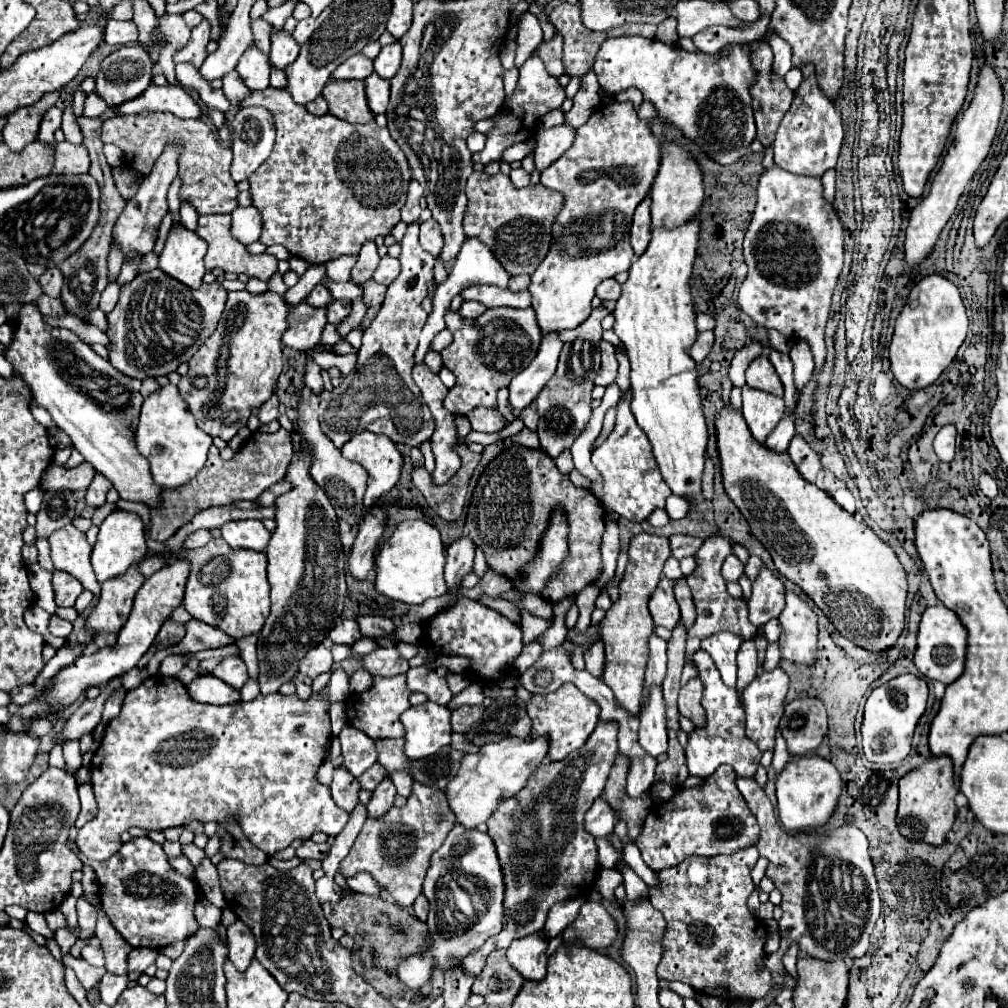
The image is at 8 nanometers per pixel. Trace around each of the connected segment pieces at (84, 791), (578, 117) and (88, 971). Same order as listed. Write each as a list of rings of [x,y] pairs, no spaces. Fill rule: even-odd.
[[[81,785],[81,787],[79,787],[79,799],[81,803],[81,813],[79,813],[77,821],[75,821],[75,825],[69,830],[70,838],[73,841],[76,841],[79,829],[81,829],[89,819],[93,819],[93,817],[97,815],[97,801],[95,801],[95,795],[93,795],[91,785]]]
[[[587,71],[587,75],[581,77],[581,87],[577,91],[577,95],[573,97],[573,107],[569,113],[565,113],[565,123],[569,127],[573,127],[577,131],[577,127],[581,127],[583,123],[587,123],[587,119],[591,117],[591,113],[599,107],[601,99],[599,99],[599,83],[595,77],[595,71]]]
[[[71,955],[63,957],[63,965],[71,967],[77,973],[77,979],[81,981],[81,985],[85,987],[85,991],[89,993],[91,989],[95,989],[101,981],[101,977],[105,975],[105,967],[91,967],[87,963],[81,963],[79,959],[73,959]]]

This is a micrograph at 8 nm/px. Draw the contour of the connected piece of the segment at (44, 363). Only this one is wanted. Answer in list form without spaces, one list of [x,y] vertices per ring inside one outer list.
[[[29,303],[21,307],[15,329],[15,341],[11,349],[5,351],[5,357],[11,361],[15,373],[21,375],[21,379],[31,387],[33,399],[51,413],[57,427],[71,437],[73,447],[85,457],[85,461],[89,461],[101,475],[105,475],[113,483],[121,499],[145,503],[147,507],[155,507],[155,503],[159,503],[161,491],[159,487],[155,487],[155,481],[151,479],[147,459],[143,459],[143,455],[139,455],[135,447],[135,431],[127,431],[127,423],[131,423],[131,419],[139,415],[143,405],[139,379],[131,379],[121,371],[115,371],[115,367],[111,367],[109,361],[101,359],[73,331],[45,325],[41,321],[39,309]]]

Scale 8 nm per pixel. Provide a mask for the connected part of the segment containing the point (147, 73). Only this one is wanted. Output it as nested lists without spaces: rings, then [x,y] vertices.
[[[121,47],[103,59],[95,77],[95,91],[109,107],[117,107],[127,99],[135,99],[151,85],[151,67],[145,47]]]

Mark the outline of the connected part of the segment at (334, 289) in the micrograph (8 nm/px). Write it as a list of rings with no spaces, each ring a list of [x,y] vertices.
[[[323,277],[321,283],[331,291],[333,299],[349,299],[349,301],[353,301],[355,297],[363,295],[363,289],[359,285],[355,285],[355,283],[351,283],[351,281],[347,281],[347,283],[333,283],[327,277]]]

